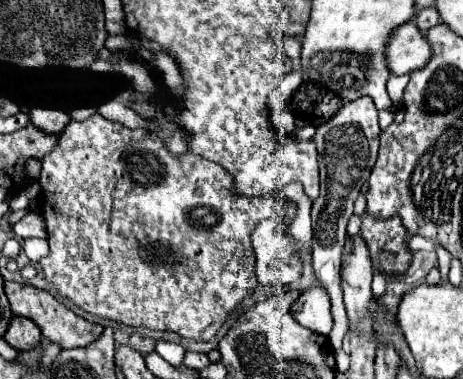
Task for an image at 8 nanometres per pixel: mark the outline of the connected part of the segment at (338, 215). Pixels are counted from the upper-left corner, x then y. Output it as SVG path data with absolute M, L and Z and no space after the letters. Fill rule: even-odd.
M360 97L356 101L346 103L328 123L322 123L316 129L314 143L318 151L318 161L320 161L320 195L316 201L312 201L312 255L314 255L314 273L322 287L328 291L330 301L332 301L332 315L334 326L328 335L330 346L336 350L341 348L342 340L347 333L348 318L344 303L342 303L342 289L340 289L340 265L342 265L342 247L346 241L346 225L350 215L354 213L354 201L362 189L362 183L370 177L372 165L378 155L378 111L374 107L374 101L370 97Z

